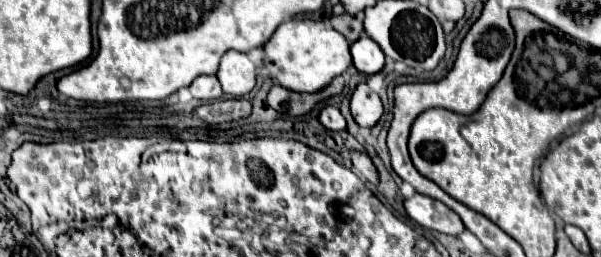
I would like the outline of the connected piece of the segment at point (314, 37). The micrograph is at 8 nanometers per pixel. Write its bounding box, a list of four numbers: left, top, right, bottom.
[263,19,351,93]

